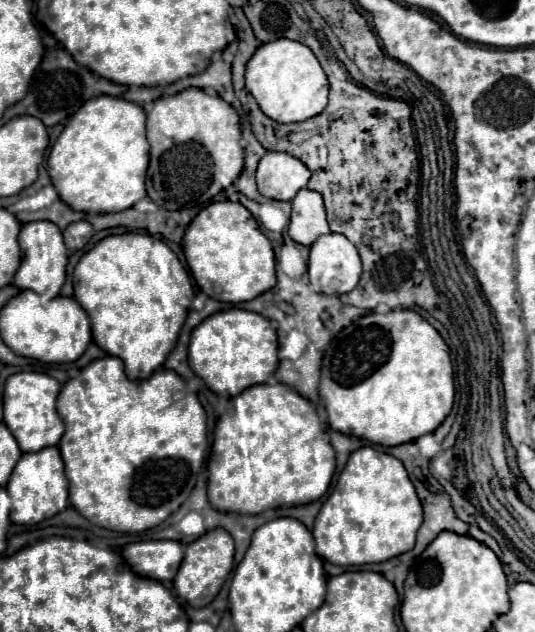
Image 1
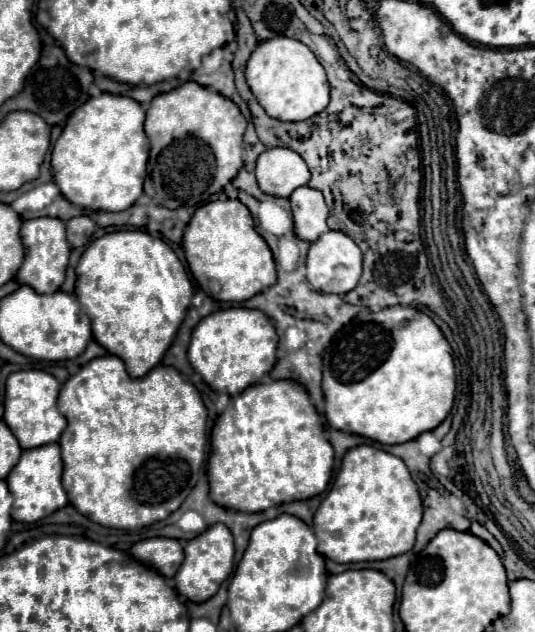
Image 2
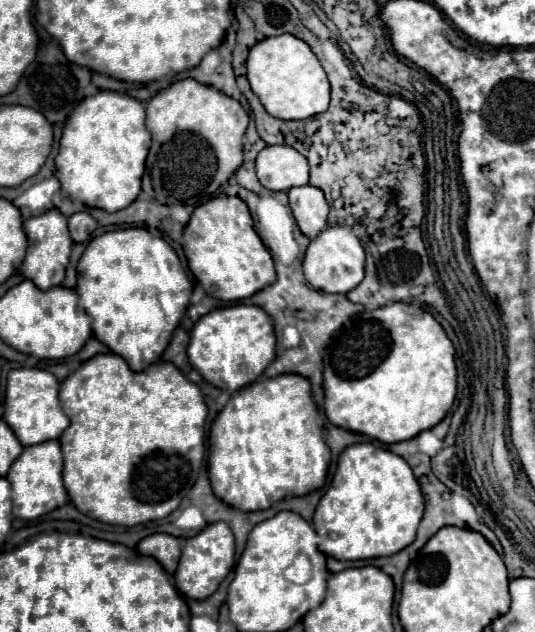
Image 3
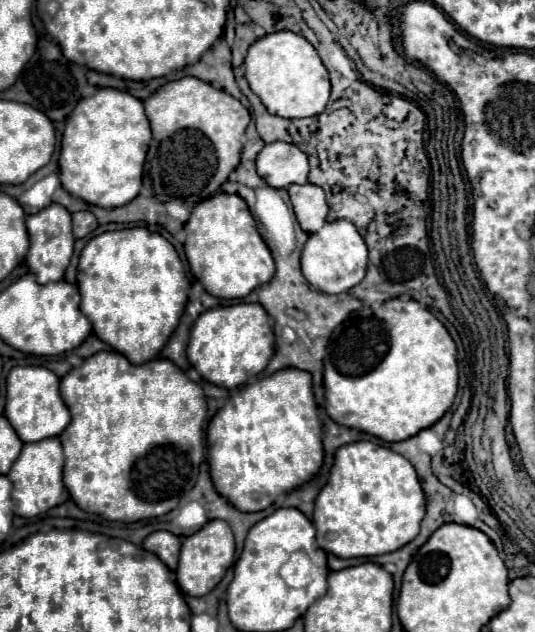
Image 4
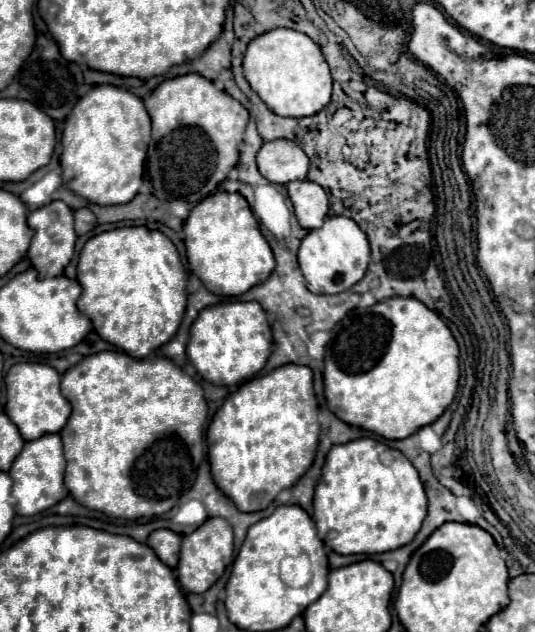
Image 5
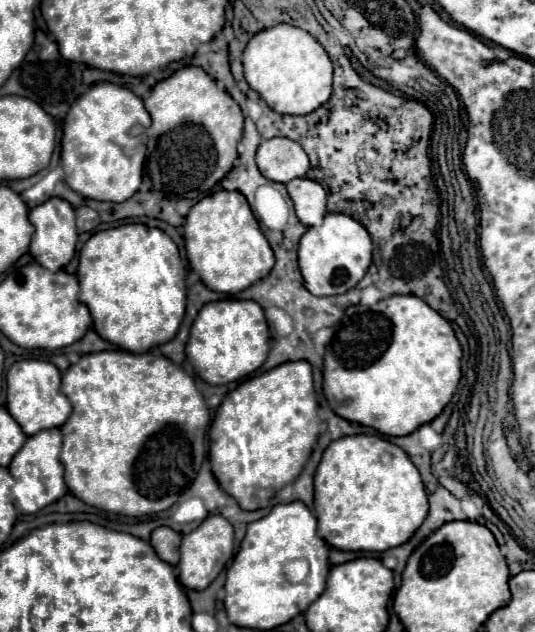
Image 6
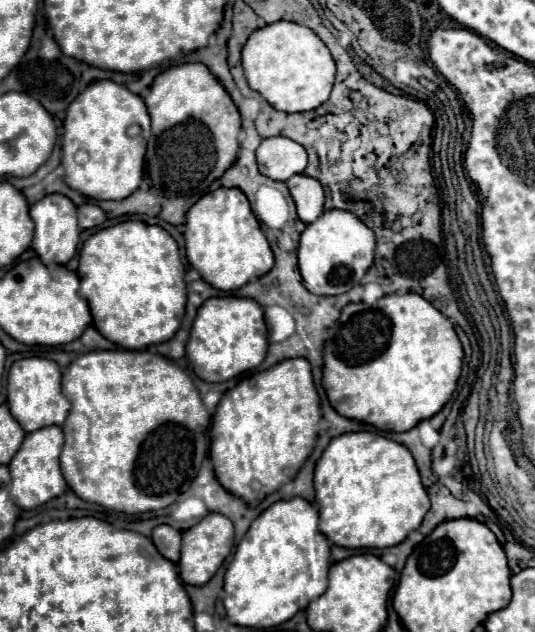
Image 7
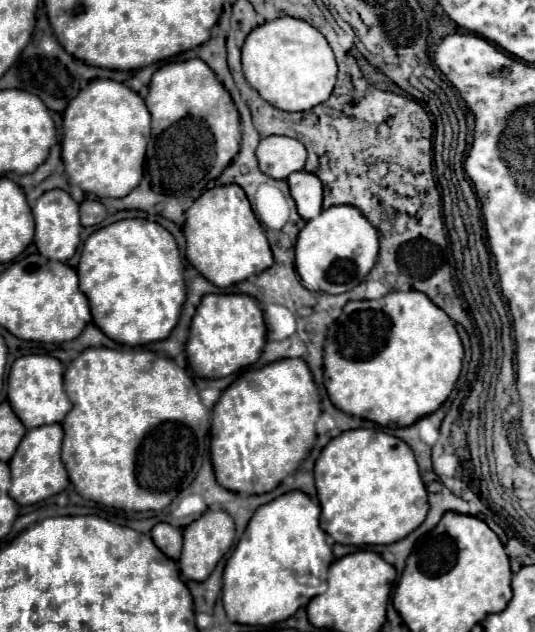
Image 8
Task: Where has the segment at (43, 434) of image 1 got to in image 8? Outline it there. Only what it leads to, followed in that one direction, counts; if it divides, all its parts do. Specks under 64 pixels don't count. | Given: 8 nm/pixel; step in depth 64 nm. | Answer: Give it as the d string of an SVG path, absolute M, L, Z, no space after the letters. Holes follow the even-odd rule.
M44 354L22 356L12 364L8 374L8 402L20 422L24 422L26 430L52 422L62 422L72 408L72 402L68 402L68 396L62 388L62 374L64 366L60 364L60 360Z

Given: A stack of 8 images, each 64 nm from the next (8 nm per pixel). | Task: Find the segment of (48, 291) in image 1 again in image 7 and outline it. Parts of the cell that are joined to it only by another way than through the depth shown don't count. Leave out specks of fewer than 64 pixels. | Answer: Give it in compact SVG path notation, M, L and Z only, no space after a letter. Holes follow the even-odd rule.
M50 194L46 198L42 198L40 202L36 202L34 206L30 206L30 218L36 224L34 230L34 240L32 240L32 250L38 254L38 258L50 266L50 264L68 264L68 260L76 254L76 246L78 246L78 222L76 222L76 206L72 204L70 198L62 196L62 194Z

